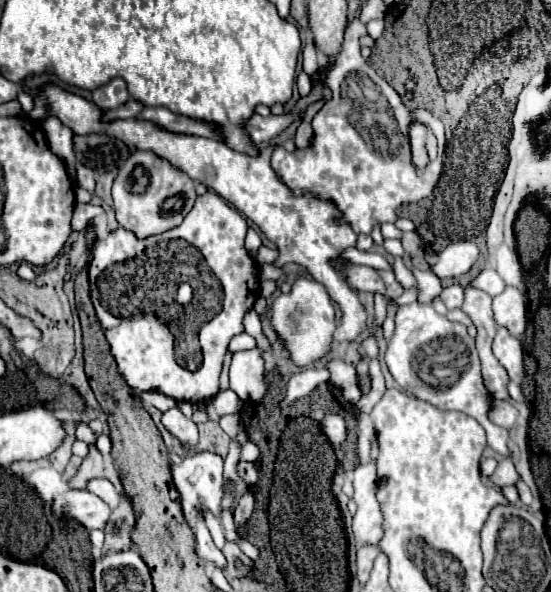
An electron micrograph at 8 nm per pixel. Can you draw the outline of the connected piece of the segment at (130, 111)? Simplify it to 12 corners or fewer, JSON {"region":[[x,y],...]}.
{"region":[[133,99],[108,110],[103,122],[137,117],[143,105]]}

